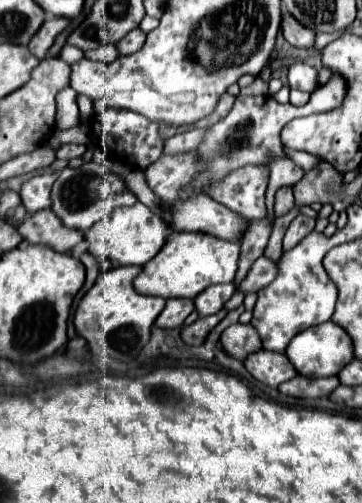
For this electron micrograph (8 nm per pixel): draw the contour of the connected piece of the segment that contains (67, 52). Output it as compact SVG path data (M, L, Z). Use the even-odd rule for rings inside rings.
M66 44L66 46L60 50L60 54L58 54L58 58L62 58L62 60L68 62L68 64L76 62L76 60L82 58L82 56L84 56L84 52L80 52L76 46L70 46L70 44Z

